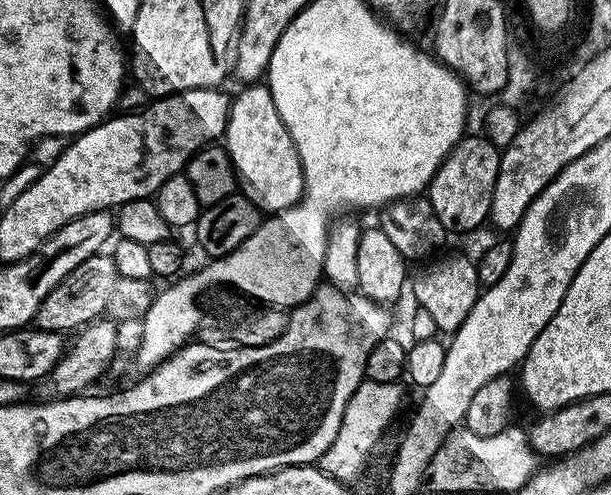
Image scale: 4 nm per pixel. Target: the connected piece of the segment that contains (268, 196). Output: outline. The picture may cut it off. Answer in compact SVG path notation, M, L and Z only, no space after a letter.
M256 82L240 89L231 96L225 133L225 147L235 167L238 191L251 199L260 213L284 212L303 198L305 181L299 151L285 122L281 122L281 114L277 114L273 94L266 83Z

